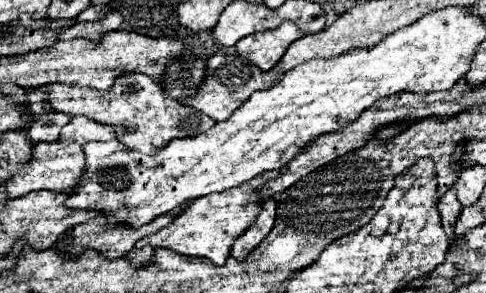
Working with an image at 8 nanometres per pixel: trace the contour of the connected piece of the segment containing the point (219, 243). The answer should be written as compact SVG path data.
M283 168L263 172L255 176L251 182L245 182L243 186L235 186L219 194L209 194L207 198L197 198L195 202L179 210L179 214L175 214L175 220L169 226L143 237L124 257L134 266L140 267L153 261L156 249L169 248L185 256L203 256L215 262L217 266L223 266L231 254L233 242L247 230L247 226L255 222L259 214L259 206L265 202L259 196L259 190L265 186L267 180L275 178L277 174L283 174Z

